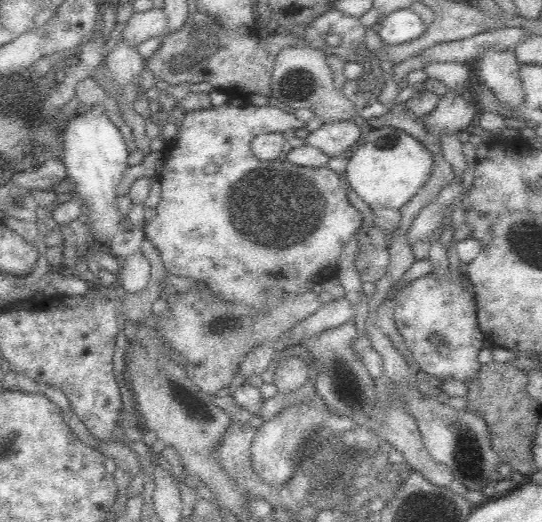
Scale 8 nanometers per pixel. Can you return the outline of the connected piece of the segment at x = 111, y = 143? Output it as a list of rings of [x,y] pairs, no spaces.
[[[83,110],[68,120],[63,127],[64,131],[64,155],[62,163],[66,169],[67,179],[73,180],[75,192],[79,194],[77,198],[81,199],[89,211],[89,223],[91,226],[91,235],[94,239],[93,247],[103,245],[104,248],[109,245],[109,240],[118,232],[121,222],[124,222],[125,215],[119,213],[116,208],[115,199],[117,199],[117,189],[125,168],[128,167],[127,143],[123,139],[121,131],[110,121],[109,115],[103,113],[92,113],[92,111]]]

